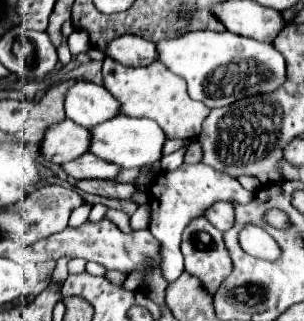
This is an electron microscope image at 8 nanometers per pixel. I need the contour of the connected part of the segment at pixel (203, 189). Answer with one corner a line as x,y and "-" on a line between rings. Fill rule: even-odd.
183,163
179,169
165,173
161,171
159,177
155,177
153,185
149,187
149,205
151,205
151,223
149,231
153,237
161,243
161,257
163,257
163,275
167,281
175,281
183,273
183,257
181,257
181,233
185,225
197,217
203,215
213,201
229,201
235,199
239,203
249,203
253,199
253,193
241,187
241,183
221,171
215,171
213,167
205,163
197,165
187,165

